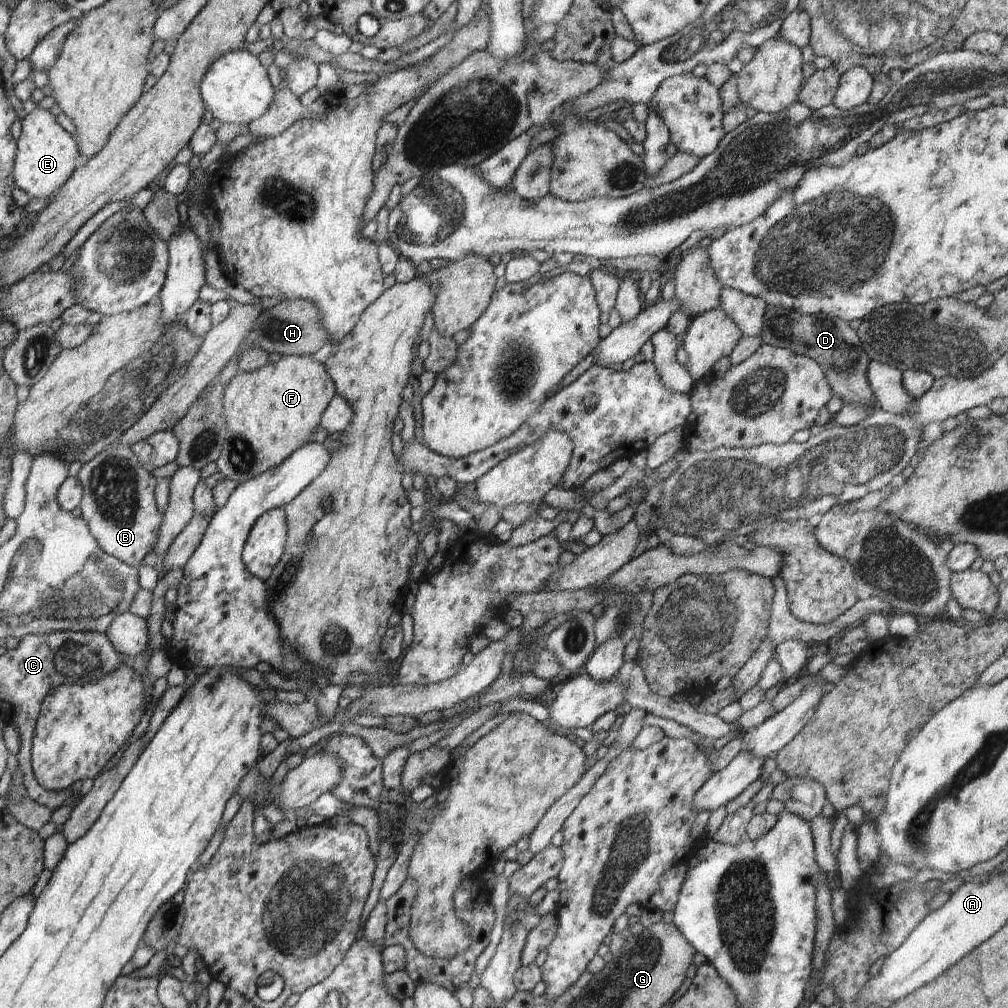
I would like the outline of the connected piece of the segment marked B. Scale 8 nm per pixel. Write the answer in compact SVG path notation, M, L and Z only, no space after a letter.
M119 442L107 446L98 456L84 463L76 478L83 486L83 497L79 504L81 517L98 546L127 565L138 567L140 560L155 547L163 519L154 499L158 480L140 465L130 447Z

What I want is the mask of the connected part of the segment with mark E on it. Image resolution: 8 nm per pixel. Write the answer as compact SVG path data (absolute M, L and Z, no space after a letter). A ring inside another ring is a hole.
M37 107L20 121L22 131L17 140L13 166L15 186L32 198L52 197L66 184L74 169L78 167L76 158L80 151L76 140L60 126L48 109Z

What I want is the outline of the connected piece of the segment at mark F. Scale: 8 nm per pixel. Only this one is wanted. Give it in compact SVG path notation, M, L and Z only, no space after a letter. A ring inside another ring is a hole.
M281 355L278 361L270 361L261 369L236 373L223 392L227 437L222 443L221 455L214 462L217 470L226 479L242 484L281 465L297 448L308 444L312 430L319 425L322 413L335 394L335 384L328 371L312 355Z

